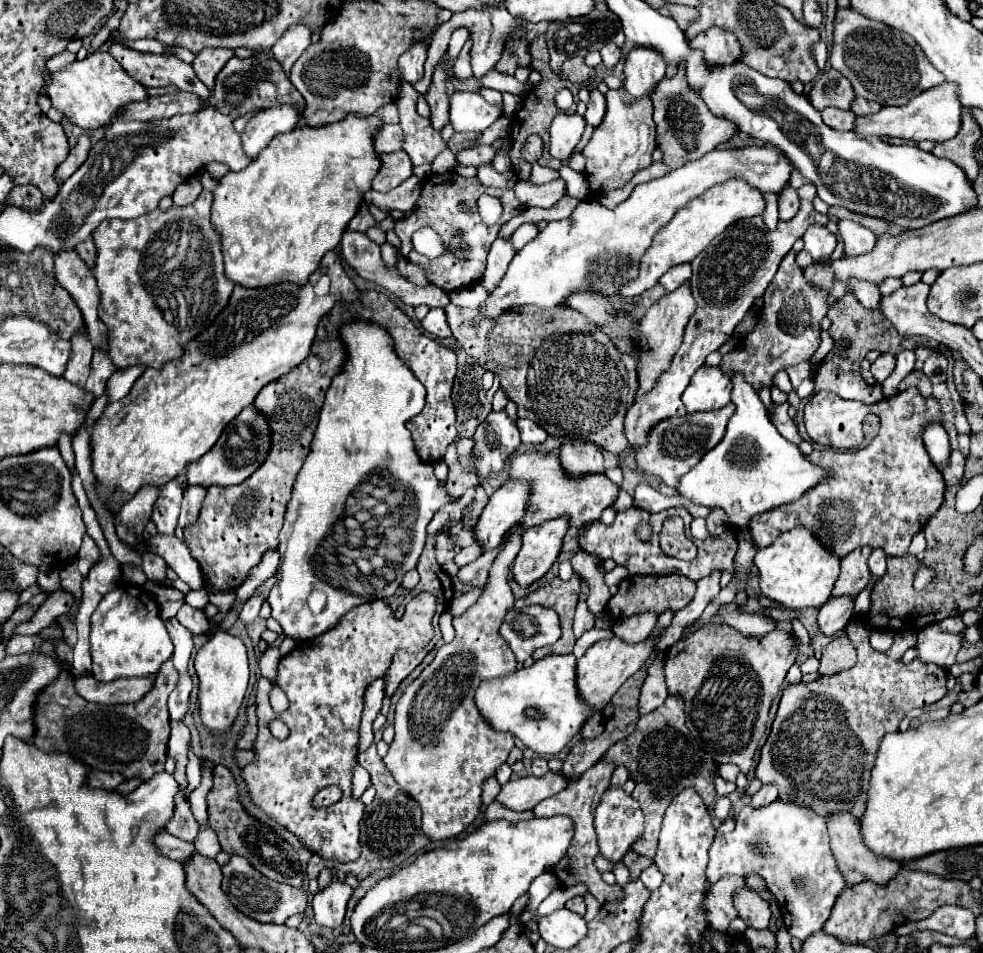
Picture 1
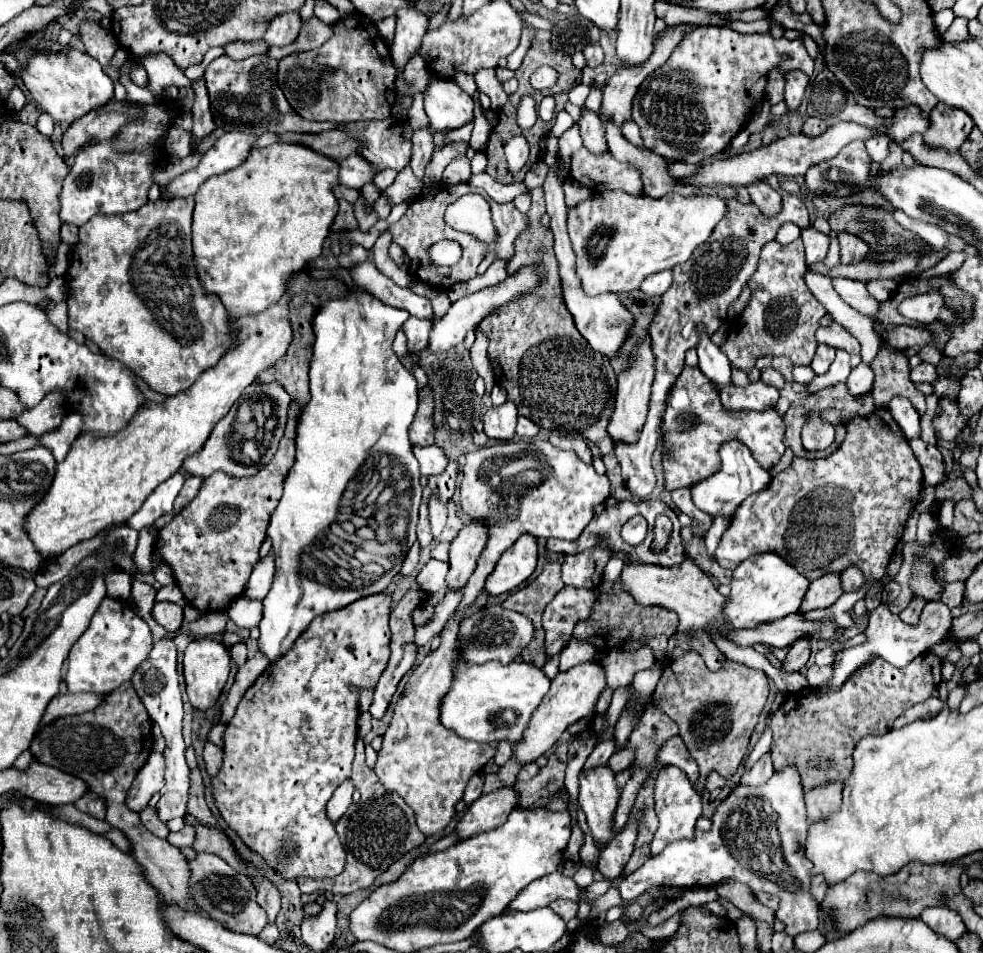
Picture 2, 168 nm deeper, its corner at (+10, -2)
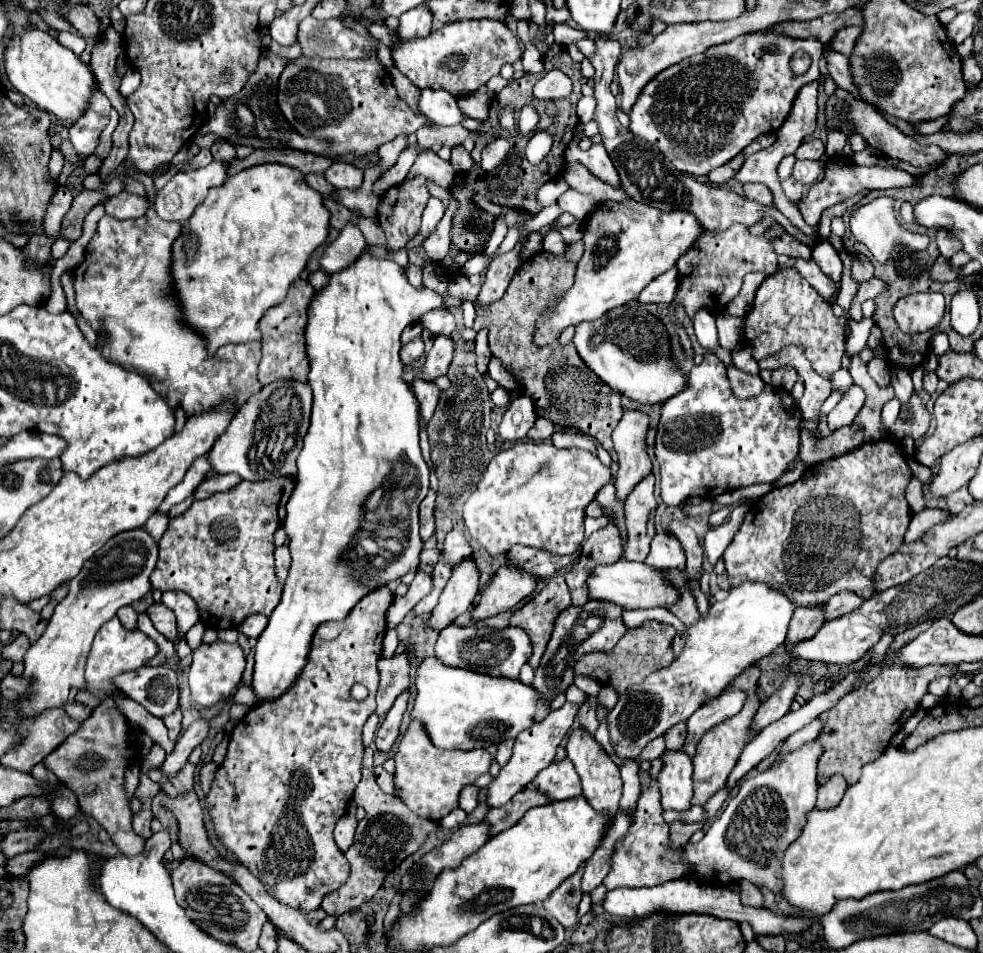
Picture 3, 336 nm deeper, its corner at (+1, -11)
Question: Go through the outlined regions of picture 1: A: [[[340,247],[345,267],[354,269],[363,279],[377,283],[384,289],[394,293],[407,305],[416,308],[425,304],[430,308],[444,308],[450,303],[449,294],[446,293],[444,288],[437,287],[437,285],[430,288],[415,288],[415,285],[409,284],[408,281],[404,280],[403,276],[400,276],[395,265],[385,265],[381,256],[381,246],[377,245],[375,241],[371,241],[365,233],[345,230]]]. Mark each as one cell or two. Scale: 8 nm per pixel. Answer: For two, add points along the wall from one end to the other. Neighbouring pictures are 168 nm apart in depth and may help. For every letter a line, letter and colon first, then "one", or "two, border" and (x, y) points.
A: one

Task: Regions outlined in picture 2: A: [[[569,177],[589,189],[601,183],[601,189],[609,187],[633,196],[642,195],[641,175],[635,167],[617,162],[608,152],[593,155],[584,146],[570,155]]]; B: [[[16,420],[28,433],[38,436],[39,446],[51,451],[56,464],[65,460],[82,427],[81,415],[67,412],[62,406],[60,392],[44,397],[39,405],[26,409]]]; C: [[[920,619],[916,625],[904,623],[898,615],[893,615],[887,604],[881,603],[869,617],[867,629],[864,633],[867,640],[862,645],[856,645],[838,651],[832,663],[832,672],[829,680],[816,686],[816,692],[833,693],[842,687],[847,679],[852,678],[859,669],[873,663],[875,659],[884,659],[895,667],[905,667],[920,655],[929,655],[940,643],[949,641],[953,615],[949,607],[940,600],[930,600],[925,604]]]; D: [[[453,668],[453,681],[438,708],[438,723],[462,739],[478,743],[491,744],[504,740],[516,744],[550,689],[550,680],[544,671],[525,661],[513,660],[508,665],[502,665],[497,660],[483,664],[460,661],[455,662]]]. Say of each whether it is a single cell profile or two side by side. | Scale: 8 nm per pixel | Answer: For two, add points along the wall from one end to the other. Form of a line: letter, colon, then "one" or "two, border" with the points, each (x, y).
A: one
B: two, border (67, 412), (51, 430), (38, 436)
C: one
D: one

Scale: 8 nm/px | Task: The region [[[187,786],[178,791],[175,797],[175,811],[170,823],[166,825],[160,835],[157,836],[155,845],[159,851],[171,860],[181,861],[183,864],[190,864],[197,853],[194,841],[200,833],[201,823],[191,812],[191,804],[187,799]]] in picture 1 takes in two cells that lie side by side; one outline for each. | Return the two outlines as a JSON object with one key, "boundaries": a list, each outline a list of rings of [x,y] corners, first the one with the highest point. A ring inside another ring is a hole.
{"boundaries":[[[[187,786],[178,791],[175,797],[175,811],[174,816],[170,823],[166,825],[167,833],[183,839],[190,843],[194,843],[197,840],[197,836],[200,833],[201,823],[198,822],[198,818],[191,812],[191,804],[187,799]]],[[[164,830],[154,839],[155,845],[158,845],[159,851],[171,860],[181,861],[183,864],[190,864],[197,853],[194,843],[183,841]]]]}

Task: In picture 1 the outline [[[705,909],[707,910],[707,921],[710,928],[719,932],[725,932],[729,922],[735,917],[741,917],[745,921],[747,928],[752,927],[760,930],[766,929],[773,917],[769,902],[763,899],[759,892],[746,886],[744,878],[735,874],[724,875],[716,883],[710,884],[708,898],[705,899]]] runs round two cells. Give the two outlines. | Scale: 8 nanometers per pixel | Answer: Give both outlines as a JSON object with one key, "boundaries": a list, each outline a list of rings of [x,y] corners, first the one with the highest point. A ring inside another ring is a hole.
{"boundaries":[[[[735,874],[724,875],[716,883],[710,884],[708,898],[705,899],[710,928],[725,932],[729,922],[738,917],[737,910],[733,906],[733,895],[745,886],[744,878]]],[[[748,886],[740,888],[733,895],[733,906],[737,910],[738,917],[745,921],[747,928],[766,929],[773,917],[769,908],[769,902],[759,892]]]]}

